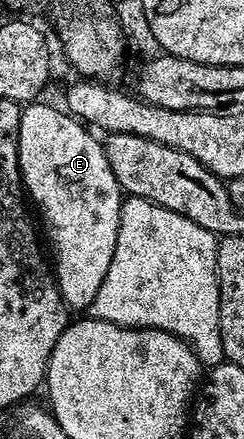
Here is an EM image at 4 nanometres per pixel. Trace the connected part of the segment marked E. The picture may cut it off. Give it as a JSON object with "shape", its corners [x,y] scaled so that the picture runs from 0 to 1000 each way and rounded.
{"shape":[[[119,235],[82,260],[82,303],[66,317],[82,405],[111,453],[139,474],[148,462],[148,474],[164,481],[160,508],[172,513],[176,535],[189,547],[197,535],[197,547],[213,554],[205,592],[221,604],[230,649],[266,692],[295,706],[361,706],[402,670],[402,651],[418,651],[418,633],[434,633],[434,615],[451,615],[451,588],[467,588],[467,560],[484,551],[492,513],[500,431],[467,405],[467,387],[451,387],[422,326],[406,317],[393,321],[373,310],[381,303],[307,264],[164,235]]]}

